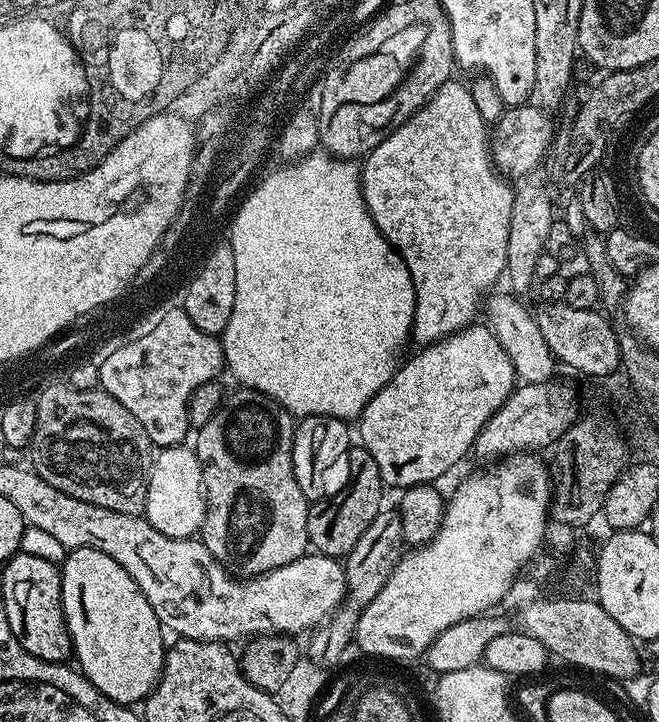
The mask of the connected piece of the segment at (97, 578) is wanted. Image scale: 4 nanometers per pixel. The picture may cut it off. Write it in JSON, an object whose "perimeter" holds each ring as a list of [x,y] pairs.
{"perimeter":[[[73,548],[62,561],[60,597],[79,671],[115,704],[139,705],[160,681],[166,651],[165,629],[150,602],[146,602],[146,594],[138,590],[134,578],[110,554],[93,548]]]}

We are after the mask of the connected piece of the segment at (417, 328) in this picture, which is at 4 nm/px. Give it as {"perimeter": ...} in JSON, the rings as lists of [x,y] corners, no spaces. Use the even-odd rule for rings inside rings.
{"perimeter":[[[456,78],[447,80],[402,127],[397,126],[391,129],[385,135],[384,141],[367,153],[362,164],[364,194],[365,197],[371,198],[368,200],[368,213],[371,214],[372,221],[376,223],[380,233],[392,243],[396,253],[406,262],[416,287],[416,313],[412,323],[411,339],[413,341],[417,340],[417,345],[420,346],[435,344],[437,340],[443,340],[444,337],[451,336],[452,333],[461,332],[462,329],[469,327],[475,321],[472,319],[475,318],[476,311],[479,308],[481,311],[482,301],[493,291],[491,288],[495,286],[496,279],[505,275],[507,266],[507,242],[510,233],[511,207],[514,206],[513,185],[494,167],[494,159],[490,151],[489,125],[485,124],[477,106],[474,104],[471,87],[467,83],[465,85],[459,84],[458,80]]]}

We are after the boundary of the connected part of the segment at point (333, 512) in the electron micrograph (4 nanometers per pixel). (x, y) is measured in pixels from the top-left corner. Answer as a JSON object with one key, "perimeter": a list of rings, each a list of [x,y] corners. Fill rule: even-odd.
{"perimeter":[[[363,446],[349,447],[348,485],[344,487],[343,492],[329,496],[326,500],[317,500],[309,507],[309,545],[322,556],[331,556],[333,558],[347,557],[348,553],[354,550],[354,546],[358,546],[358,538],[362,538],[362,534],[366,534],[366,526],[370,526],[370,522],[374,522],[376,515],[382,511],[383,504],[380,503],[384,500],[384,492],[386,493],[386,485],[382,474],[378,474],[378,462],[374,462],[374,458],[370,458],[370,454]]]}

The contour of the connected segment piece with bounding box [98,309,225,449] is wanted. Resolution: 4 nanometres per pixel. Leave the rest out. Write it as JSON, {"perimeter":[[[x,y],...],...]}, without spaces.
{"perimeter":[[[184,309],[177,311],[170,310],[168,314],[162,316],[161,320],[151,325],[152,329],[149,332],[141,334],[137,340],[132,340],[129,344],[124,345],[122,348],[116,349],[110,353],[104,361],[99,361],[100,368],[100,385],[99,387],[105,392],[109,392],[114,398],[118,398],[118,402],[122,402],[122,406],[126,406],[126,410],[130,410],[130,414],[134,414],[134,418],[138,418],[138,422],[142,422],[142,426],[146,430],[146,434],[153,442],[157,449],[171,448],[173,446],[180,446],[185,443],[184,435],[190,432],[190,425],[188,423],[188,400],[194,394],[194,390],[198,390],[198,386],[203,384],[211,384],[217,379],[216,375],[219,374],[220,368],[225,367],[224,363],[224,345],[217,337],[206,334],[202,330],[198,330],[198,326],[194,326],[194,322],[190,322],[190,314],[186,314]]]}

